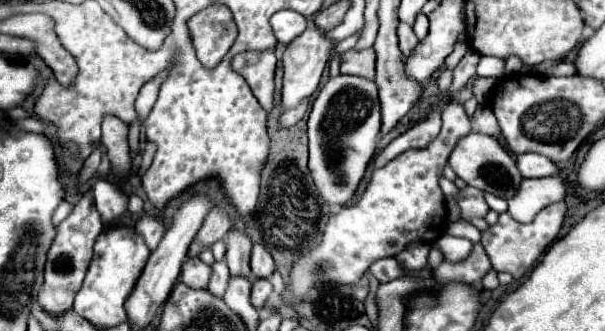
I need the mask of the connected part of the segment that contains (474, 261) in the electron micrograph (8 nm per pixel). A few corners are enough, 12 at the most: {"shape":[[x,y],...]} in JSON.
{"shape":[[480,244],[462,262],[442,262],[434,280],[478,282],[490,270],[490,260]]}

